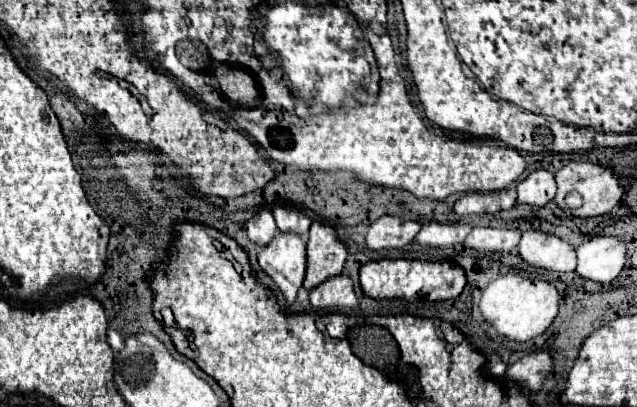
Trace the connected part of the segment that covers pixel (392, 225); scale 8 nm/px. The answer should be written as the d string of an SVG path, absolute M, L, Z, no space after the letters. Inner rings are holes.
M382 216L370 224L366 234L366 248L368 250L402 248L412 242L418 230L420 224L414 220L404 220L398 216Z

